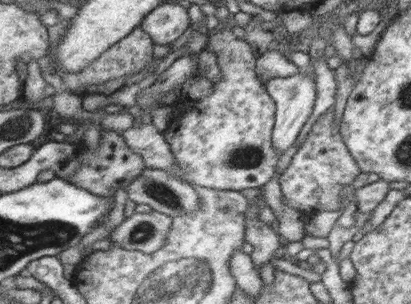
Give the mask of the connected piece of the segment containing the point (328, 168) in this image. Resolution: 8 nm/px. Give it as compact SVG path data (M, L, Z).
M329 108L321 116L279 177L284 203L297 209L306 221L315 213L339 210L340 191L362 172L344 145L338 124L332 124L333 111Z

